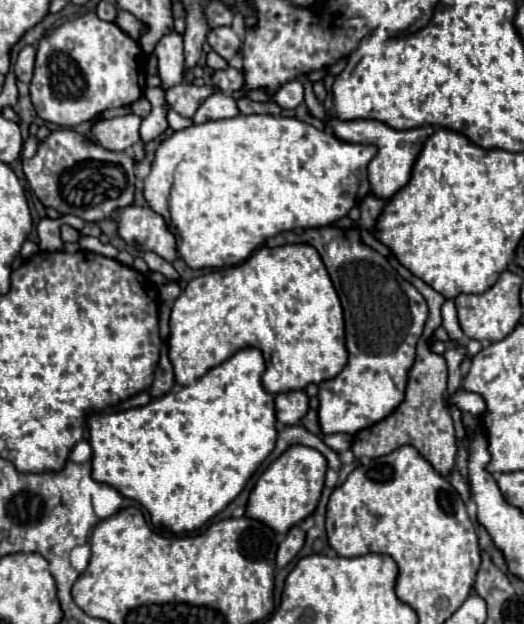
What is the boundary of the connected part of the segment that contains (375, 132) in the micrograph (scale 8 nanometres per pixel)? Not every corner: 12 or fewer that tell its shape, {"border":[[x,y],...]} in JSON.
{"border":[[376,120],[330,122],[344,142],[372,144],[372,192],[388,200],[412,172],[430,126]]}

